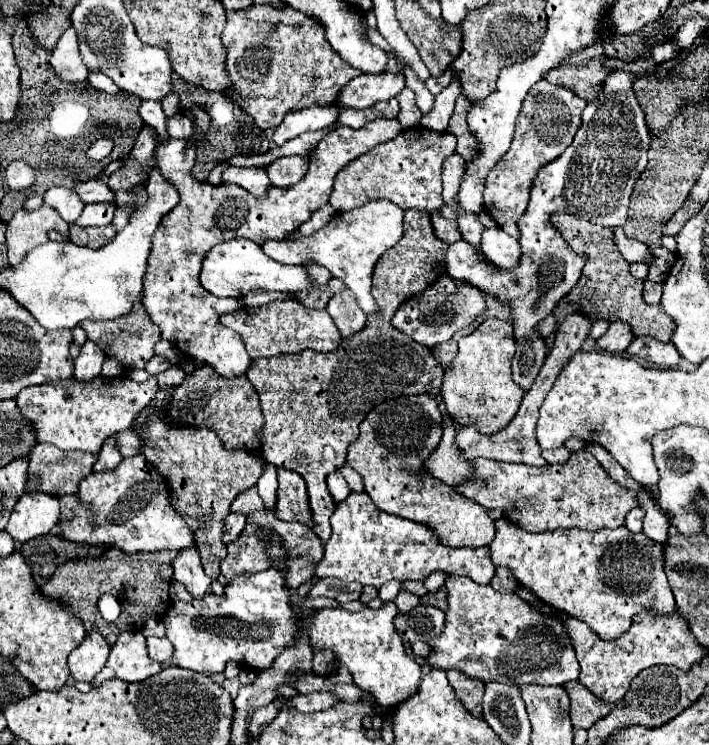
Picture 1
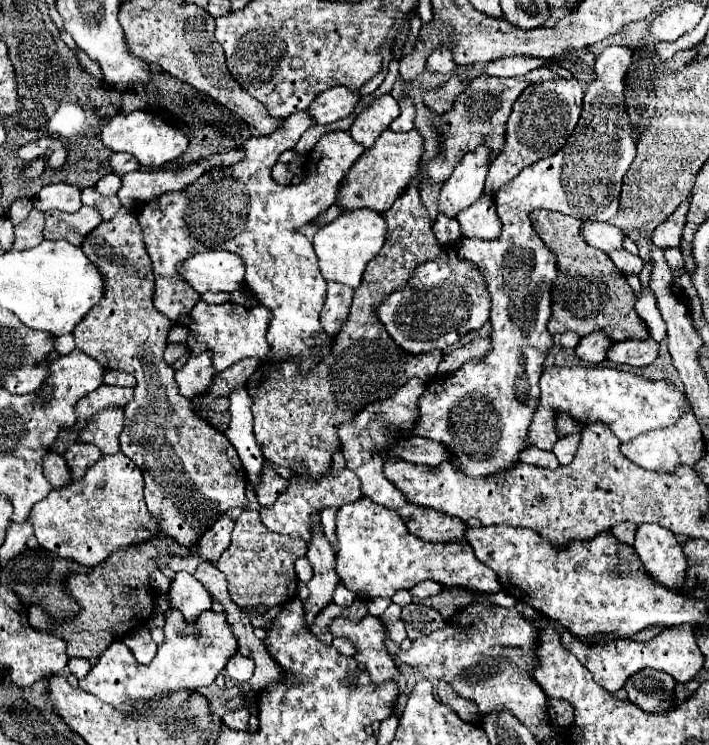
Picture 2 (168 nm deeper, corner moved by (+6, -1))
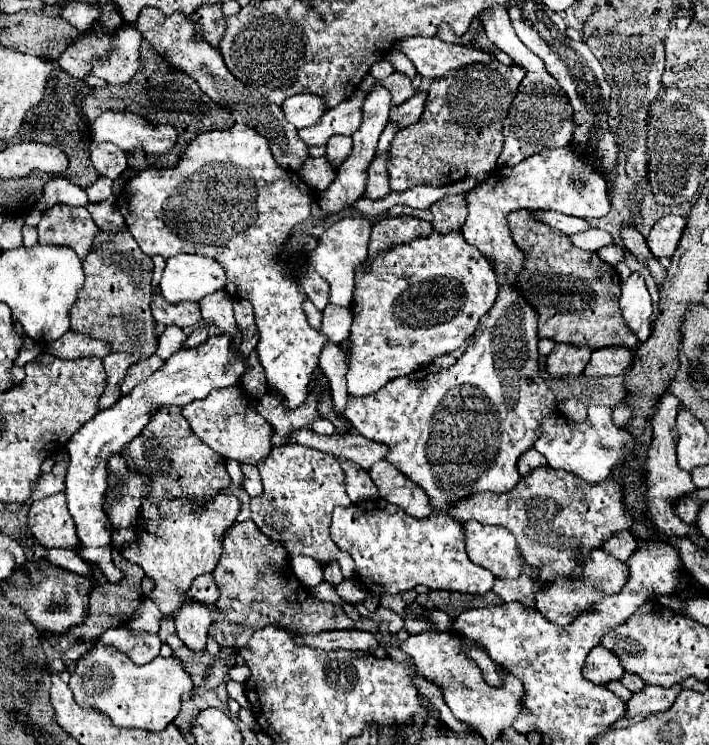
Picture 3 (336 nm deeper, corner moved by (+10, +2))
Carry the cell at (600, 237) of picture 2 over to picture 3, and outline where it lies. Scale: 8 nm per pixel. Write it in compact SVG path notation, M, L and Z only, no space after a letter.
M534 212L538 220L542 220L544 224L550 224L552 228L558 228L566 234L580 234L580 232L586 232L590 230L592 226L582 220L582 218L574 218L574 216L566 216L566 214L560 214L560 212Z

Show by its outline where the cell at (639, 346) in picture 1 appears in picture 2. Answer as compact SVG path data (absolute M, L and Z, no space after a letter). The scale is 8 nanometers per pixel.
M652 339L644 341L620 341L612 343L610 351L606 353L606 359L612 363L632 365L632 367L646 367L658 357L658 343Z

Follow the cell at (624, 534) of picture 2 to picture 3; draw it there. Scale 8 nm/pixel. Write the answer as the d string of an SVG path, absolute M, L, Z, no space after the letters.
M620 530L616 534L612 534L606 544L604 544L604 552L608 552L610 556L618 558L618 560L628 560L630 550L636 548L636 538L632 536L630 530Z

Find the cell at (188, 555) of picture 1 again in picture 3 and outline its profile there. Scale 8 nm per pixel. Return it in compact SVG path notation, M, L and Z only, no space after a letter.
M184 596L180 608L176 610L176 632L180 636L180 640L192 648L194 652L200 652L206 648L206 638L208 638L208 630L212 626L212 618L210 618L210 610L204 602L192 598L192 596Z

